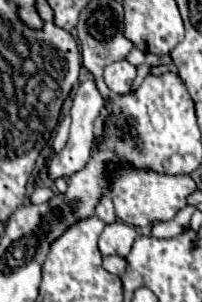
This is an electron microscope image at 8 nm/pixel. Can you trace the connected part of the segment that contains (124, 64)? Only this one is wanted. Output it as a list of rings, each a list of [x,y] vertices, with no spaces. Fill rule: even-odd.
[[[117,61],[105,67],[105,83],[115,95],[127,93],[135,75],[137,75],[137,69],[129,61]]]

